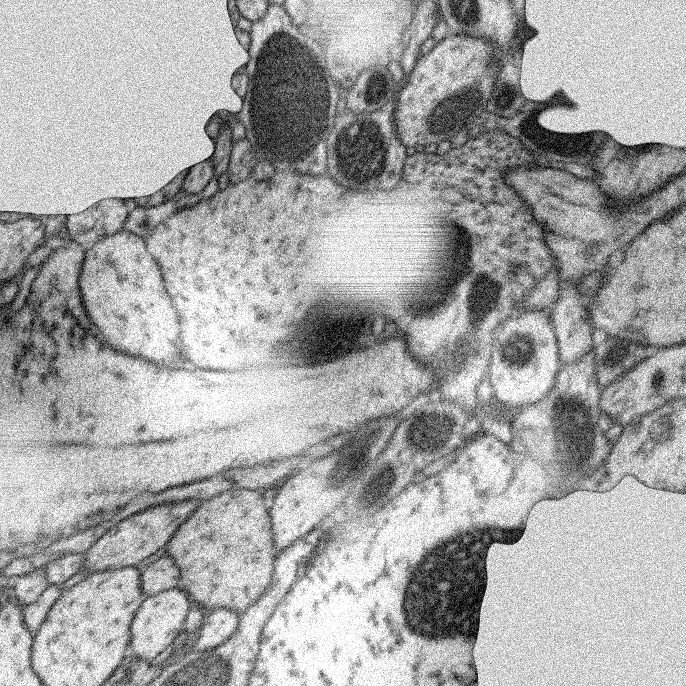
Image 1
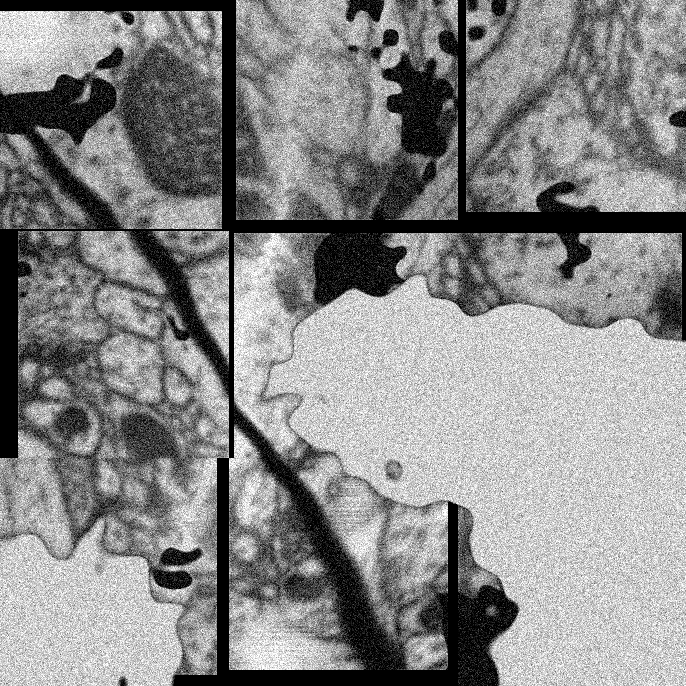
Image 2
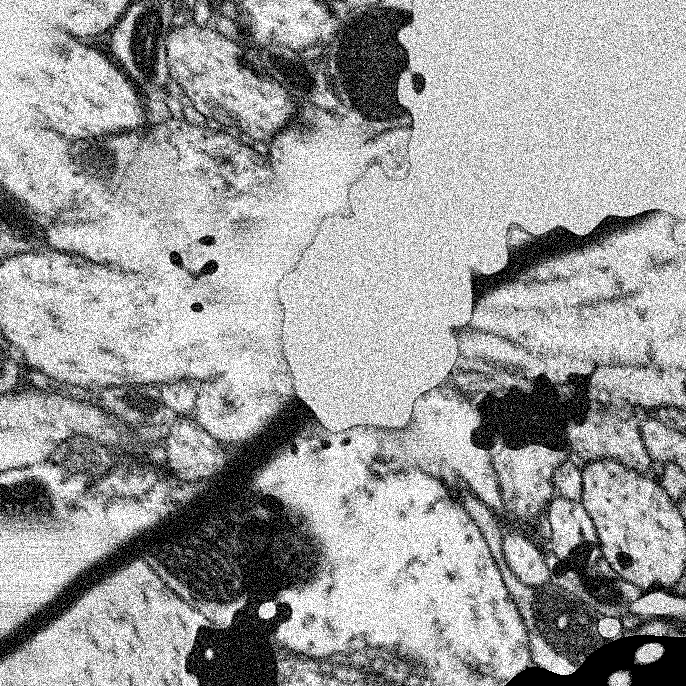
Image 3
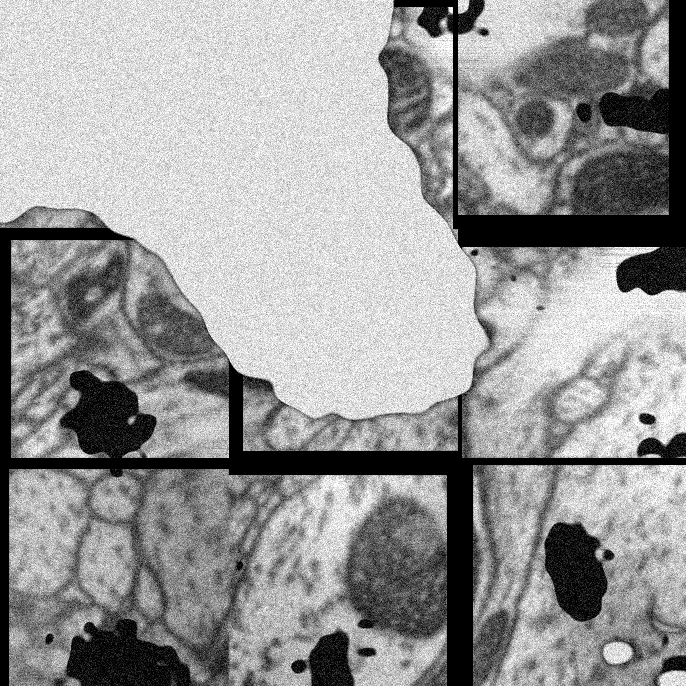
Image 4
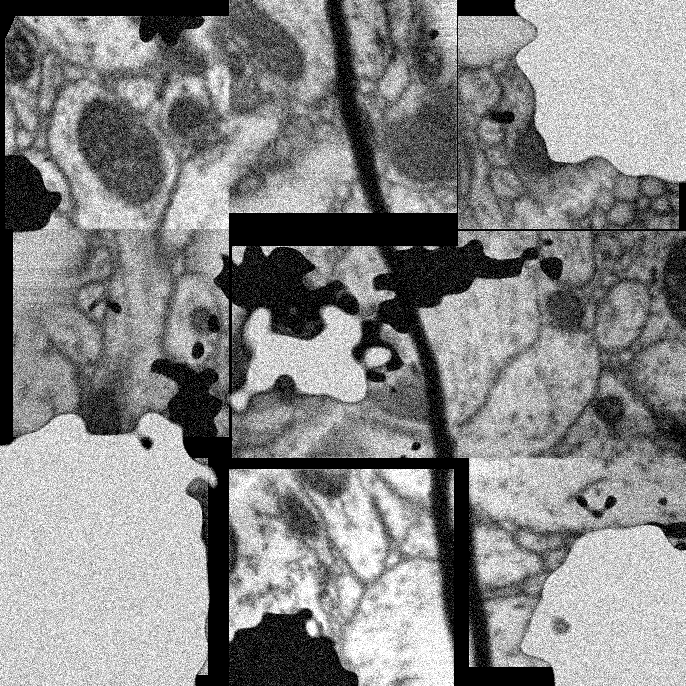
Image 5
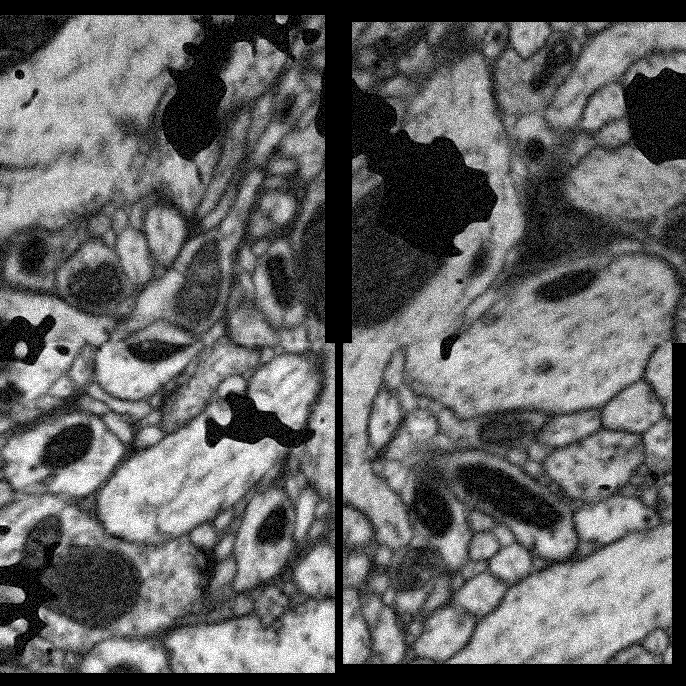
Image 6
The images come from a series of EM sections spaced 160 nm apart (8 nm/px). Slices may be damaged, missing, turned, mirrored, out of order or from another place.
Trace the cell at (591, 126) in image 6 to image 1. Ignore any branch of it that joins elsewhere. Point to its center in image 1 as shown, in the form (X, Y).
(159, 621)

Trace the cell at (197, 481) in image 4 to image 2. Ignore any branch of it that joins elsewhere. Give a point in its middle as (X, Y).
(325, 95)

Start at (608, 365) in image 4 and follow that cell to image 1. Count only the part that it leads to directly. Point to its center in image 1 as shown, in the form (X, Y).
(613, 358)

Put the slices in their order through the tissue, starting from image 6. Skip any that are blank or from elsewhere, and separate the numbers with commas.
6, 2, 3, 1, 5, 4

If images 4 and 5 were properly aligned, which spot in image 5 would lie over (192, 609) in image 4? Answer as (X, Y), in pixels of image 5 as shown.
(363, 684)

